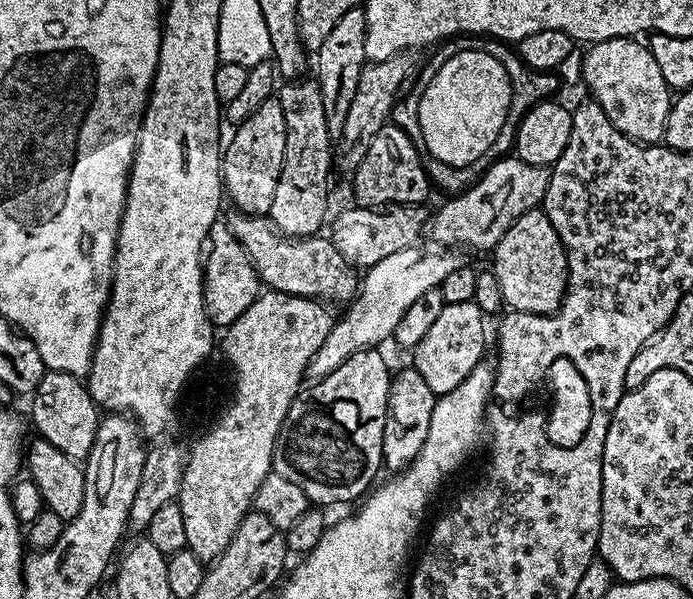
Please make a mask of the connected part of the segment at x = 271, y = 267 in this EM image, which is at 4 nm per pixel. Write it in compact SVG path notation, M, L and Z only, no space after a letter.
M233 215L230 227L234 238L242 244L254 270L260 276L261 285L274 292L285 292L295 296L305 296L311 300L329 302L328 300L351 301L358 288L358 272L353 265L338 254L331 239L323 235L289 238L276 231L267 216Z

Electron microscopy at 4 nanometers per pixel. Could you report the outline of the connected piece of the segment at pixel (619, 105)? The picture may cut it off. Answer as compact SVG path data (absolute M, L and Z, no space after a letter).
M623 36L595 41L589 48L592 49L580 64L580 76L592 91L591 99L606 110L606 118L610 118L612 125L631 140L645 146L661 143L674 96L647 43Z

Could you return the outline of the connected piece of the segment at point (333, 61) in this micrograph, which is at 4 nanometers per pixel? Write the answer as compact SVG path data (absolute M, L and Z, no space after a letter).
M363 7L346 10L346 14L338 18L334 30L330 30L326 42L322 42L322 46L314 54L314 60L316 60L314 79L322 90L322 107L326 110L326 130L332 138L336 138L342 130L342 122L346 122L346 110L350 110L354 90L358 87L358 78L368 60L366 14Z

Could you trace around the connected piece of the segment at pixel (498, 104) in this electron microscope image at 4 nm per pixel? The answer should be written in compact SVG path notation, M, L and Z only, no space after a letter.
M466 50L464 53L454 54L434 75L430 86L424 88L418 102L418 126L422 130L426 150L441 166L449 169L465 168L483 161L483 156L495 149L496 139L506 122L511 101L512 79L508 76L506 66L502 66L498 58L490 58L490 54L482 50Z

